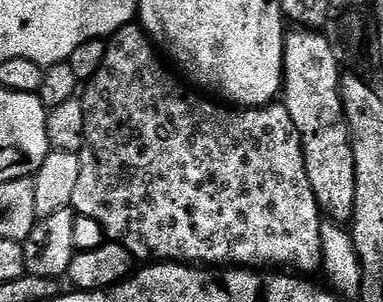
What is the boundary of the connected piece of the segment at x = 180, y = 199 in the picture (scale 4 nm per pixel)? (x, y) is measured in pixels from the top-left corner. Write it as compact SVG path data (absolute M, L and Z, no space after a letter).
M137 22L122 27L115 35L109 36L104 53L104 65L100 65L100 73L89 79L81 92L86 145L85 150L81 152L82 168L80 177L76 180L76 193L72 193L72 206L75 212L84 217L92 217L92 221L100 221L107 240L124 245L124 249L128 249L128 253L132 253L138 261L213 265L218 269L285 269L290 273L317 272L322 265L320 227L324 222L324 216L318 209L312 185L308 185L300 133L288 109L278 101L271 103L269 107L231 109L201 94L189 95L188 92L178 88L177 81L166 72L165 65L158 60L154 50L156 50L155 44Z

